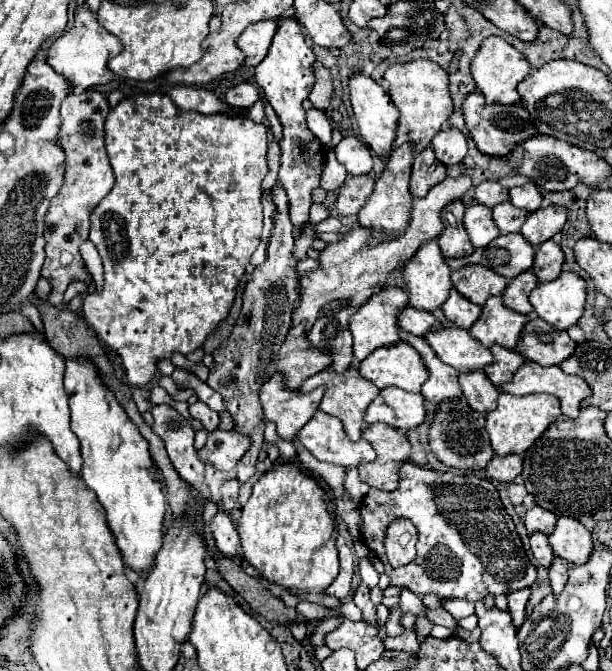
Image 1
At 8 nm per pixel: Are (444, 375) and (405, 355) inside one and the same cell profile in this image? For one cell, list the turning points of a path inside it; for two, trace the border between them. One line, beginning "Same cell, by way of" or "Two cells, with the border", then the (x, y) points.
Two cells, with the border (401, 341), (412, 345), (412, 348), (420, 354), (422, 362), (425, 362), (428, 369), (429, 376), (426, 383), (422, 384), (421, 393)

